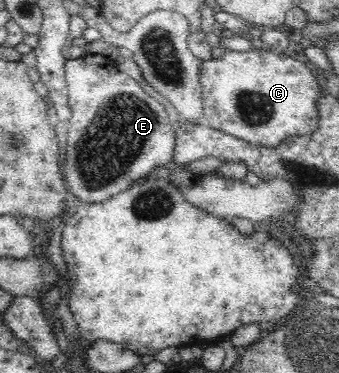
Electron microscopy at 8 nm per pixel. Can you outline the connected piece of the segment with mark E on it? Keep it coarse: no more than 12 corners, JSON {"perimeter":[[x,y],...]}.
{"perimeter":[[105,53],[67,59],[61,173],[82,203],[172,165],[167,109]]}

